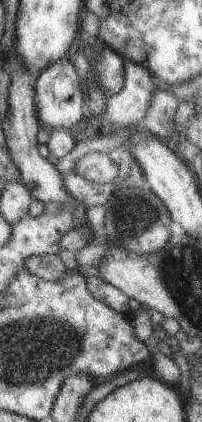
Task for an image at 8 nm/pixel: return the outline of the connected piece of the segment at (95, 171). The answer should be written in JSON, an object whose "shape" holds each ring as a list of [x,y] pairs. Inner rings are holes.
{"shape":[[[89,152],[75,163],[72,171],[95,183],[106,184],[118,178],[118,165],[107,156],[107,153]]]}

